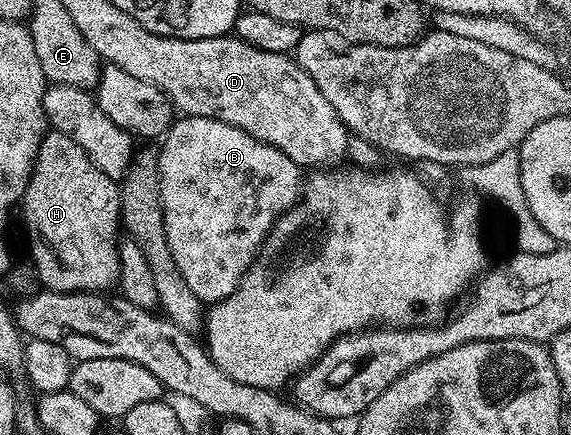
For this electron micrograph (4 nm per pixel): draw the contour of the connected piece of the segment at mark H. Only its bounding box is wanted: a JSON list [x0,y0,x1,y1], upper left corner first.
[22,128,119,294]

